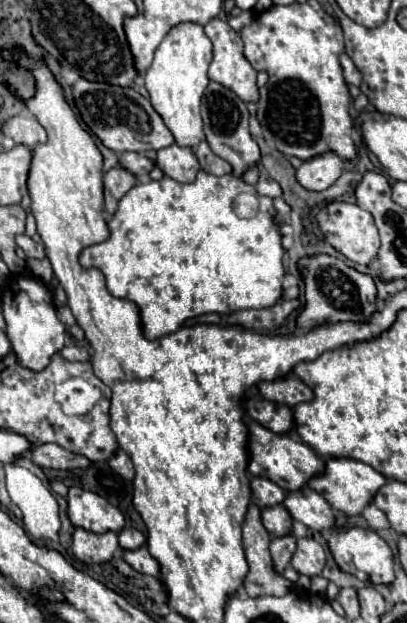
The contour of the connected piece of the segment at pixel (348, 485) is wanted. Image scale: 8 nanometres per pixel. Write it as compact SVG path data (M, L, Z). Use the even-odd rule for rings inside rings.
M328 459L326 461L326 471L320 477L310 479L310 487L318 491L336 511L342 511L346 515L362 515L364 507L372 503L374 495L378 493L378 487L386 483L386 477L372 469L370 465L356 461L356 459Z

